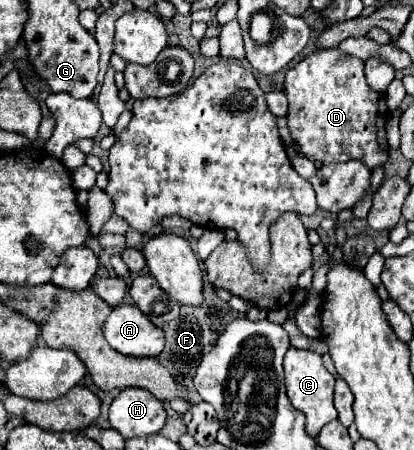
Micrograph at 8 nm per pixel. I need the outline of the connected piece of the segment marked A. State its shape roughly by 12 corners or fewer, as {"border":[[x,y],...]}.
{"border":[[119,304],[103,336],[125,356],[155,358],[165,344],[137,306]]}

